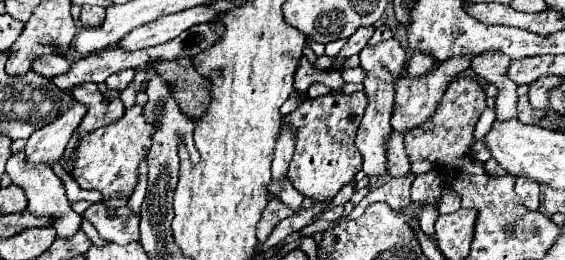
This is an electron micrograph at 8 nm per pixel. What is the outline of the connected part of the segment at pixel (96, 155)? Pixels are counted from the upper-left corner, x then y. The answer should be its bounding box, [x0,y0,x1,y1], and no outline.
[71,105,153,201]

